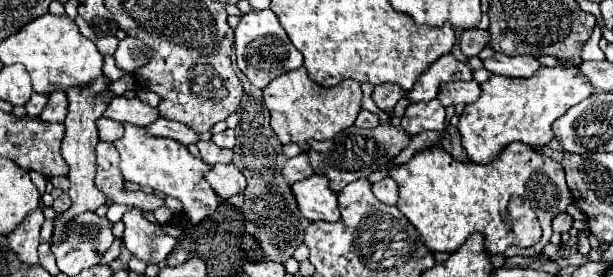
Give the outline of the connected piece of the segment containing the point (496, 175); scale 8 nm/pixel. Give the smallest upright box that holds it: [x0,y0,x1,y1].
[390,143,572,255]

